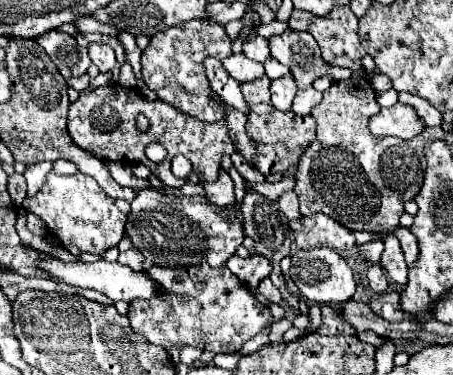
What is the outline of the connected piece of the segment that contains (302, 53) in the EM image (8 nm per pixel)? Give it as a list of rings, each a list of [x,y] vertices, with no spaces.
[[[285,29],[285,33],[269,39],[269,51],[271,57],[291,69],[299,89],[311,87],[317,77],[327,73],[333,75],[337,81],[347,80],[352,75],[350,69],[327,65],[321,57],[317,41],[309,33]]]

